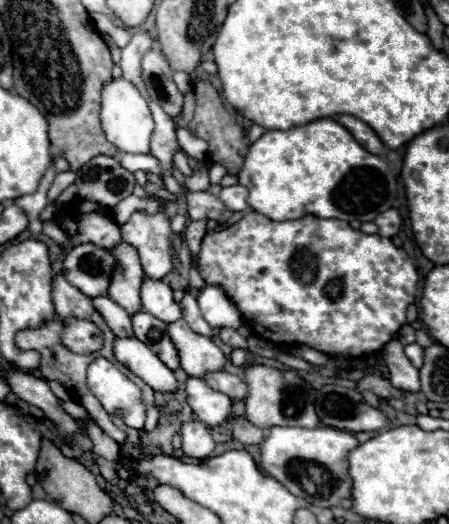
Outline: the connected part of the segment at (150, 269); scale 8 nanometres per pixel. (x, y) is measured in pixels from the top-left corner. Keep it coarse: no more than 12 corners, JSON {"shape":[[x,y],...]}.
{"shape":[[176,201],[156,215],[134,213],[122,225],[150,279],[164,279],[170,263],[170,217]]}

